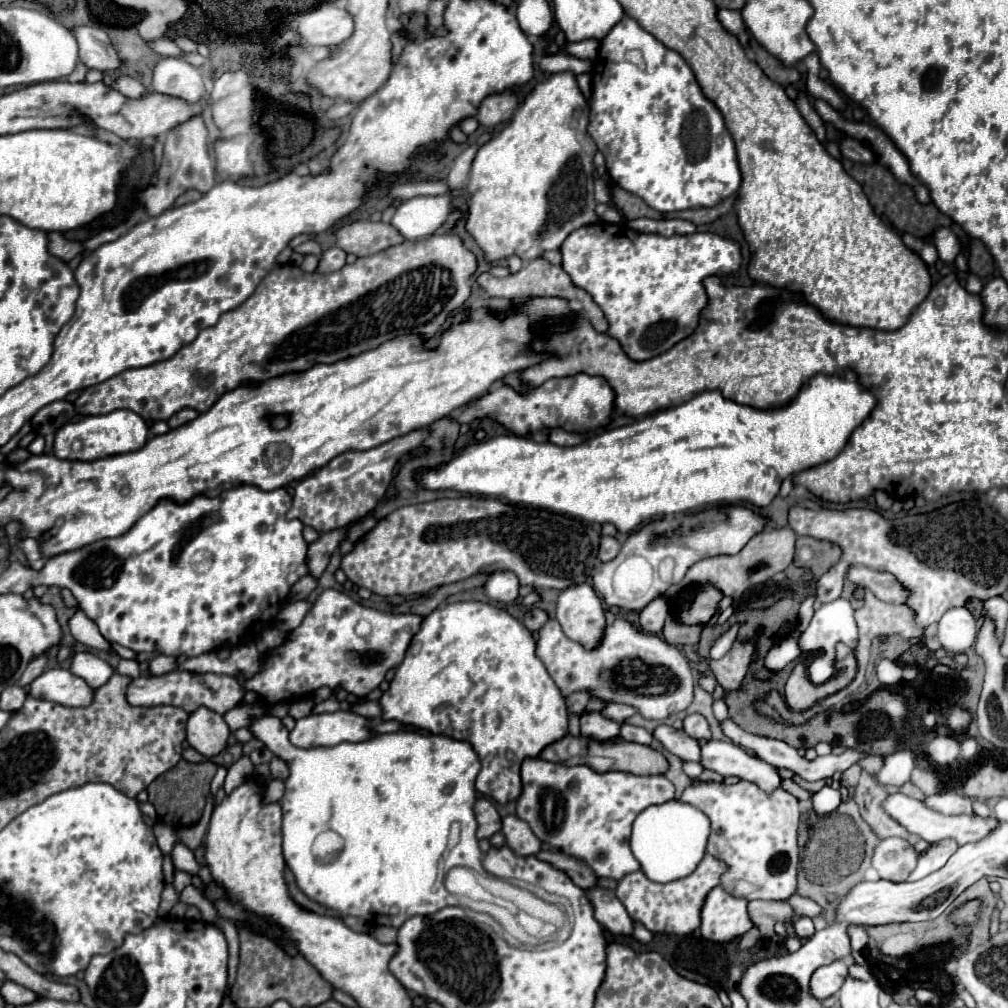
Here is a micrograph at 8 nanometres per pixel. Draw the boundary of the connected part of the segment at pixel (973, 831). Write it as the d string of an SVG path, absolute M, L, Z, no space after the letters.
M889 793L885 797L885 801L881 803L881 807L887 811L889 817L893 817L899 825L903 825L909 833L913 835L919 835L921 839L925 839L927 843L935 843L935 841L941 841L941 839L955 839L959 845L965 845L965 843L971 843L971 841L979 841L983 839L987 833L991 833L995 827L997 827L997 821L991 817L991 819L983 819L979 815L941 815L941 813L935 813L931 809L927 809L921 801L917 799L911 799L903 793Z

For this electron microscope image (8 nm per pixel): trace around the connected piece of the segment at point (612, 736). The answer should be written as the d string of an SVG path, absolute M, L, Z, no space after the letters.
M589 713L581 715L581 735L591 737L597 741L617 741L621 725L603 717L601 713Z

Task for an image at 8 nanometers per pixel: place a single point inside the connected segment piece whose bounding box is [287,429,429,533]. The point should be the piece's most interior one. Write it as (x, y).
(348, 488)

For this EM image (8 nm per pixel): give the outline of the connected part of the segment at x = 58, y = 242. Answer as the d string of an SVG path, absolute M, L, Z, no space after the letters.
M49 233L49 251L61 257L63 261L71 261L75 255L83 253L85 247L79 241L69 243L69 239L65 239L61 233Z

